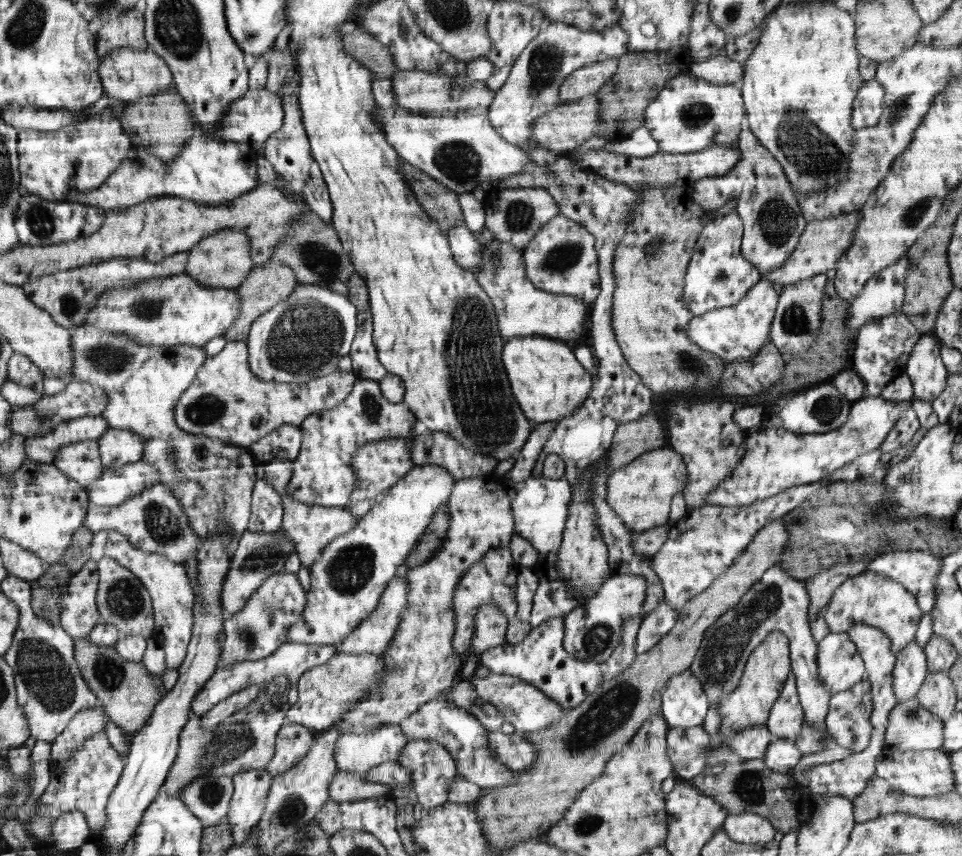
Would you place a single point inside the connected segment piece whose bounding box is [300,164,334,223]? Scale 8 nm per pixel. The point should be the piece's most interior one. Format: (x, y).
(315, 192)

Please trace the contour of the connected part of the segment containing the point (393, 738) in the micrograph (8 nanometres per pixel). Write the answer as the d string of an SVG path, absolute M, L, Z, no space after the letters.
M384 725L369 729L365 733L346 733L340 735L335 744L335 761L344 772L368 772L371 768L388 761L396 761L403 748L407 746L407 736L400 725Z

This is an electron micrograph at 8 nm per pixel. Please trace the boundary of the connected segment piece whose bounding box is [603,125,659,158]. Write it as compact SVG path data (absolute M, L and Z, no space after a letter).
M644 125L624 138L609 141L603 146L610 152L624 153L636 158L646 158L658 152L659 146Z

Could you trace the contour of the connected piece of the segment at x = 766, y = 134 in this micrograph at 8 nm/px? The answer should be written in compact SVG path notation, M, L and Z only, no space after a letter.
M830 1L816 3L794 3L779 4L765 19L762 24L759 43L749 55L748 61L743 64L744 76L742 85L740 86L743 103L745 104L746 123L749 125L753 135L758 142L767 149L767 152L780 163L785 172L788 182L793 186L793 190L797 192L818 192L825 190L826 187L838 186L848 176L848 168L850 164L849 156L851 155L852 143L855 135L855 128L852 126L853 102L862 85L859 76L859 53L855 39L855 22L847 11L841 10Z

